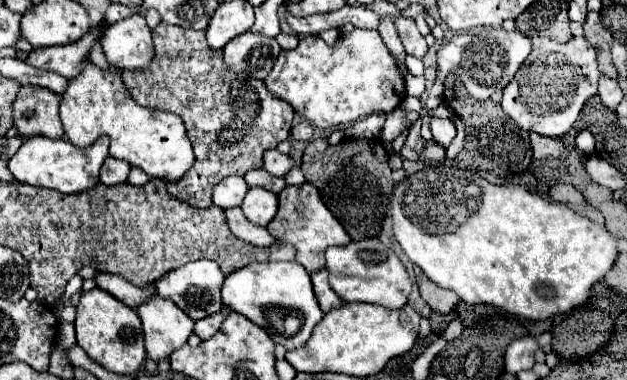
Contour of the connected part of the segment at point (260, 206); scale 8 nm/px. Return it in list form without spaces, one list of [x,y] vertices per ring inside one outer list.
[[[255,187],[255,189],[249,189],[243,203],[241,203],[241,209],[245,213],[245,217],[253,223],[253,225],[261,225],[265,227],[277,213],[277,195],[263,189],[263,187]]]

